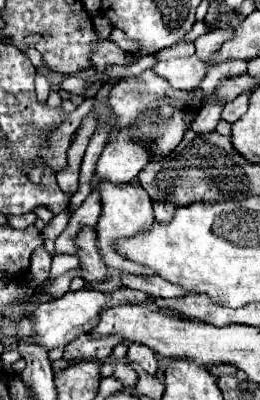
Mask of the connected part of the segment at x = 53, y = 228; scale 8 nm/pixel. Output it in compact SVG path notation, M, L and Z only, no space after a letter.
M69 208L65 210L65 212L61 212L57 214L57 216L53 216L53 220L43 228L43 246L45 246L45 252L49 254L49 256L53 256L53 250L55 250L55 240L59 238L59 234L65 230L65 226L69 224L67 220L69 220L69 216L71 216L71 212L69 212Z

